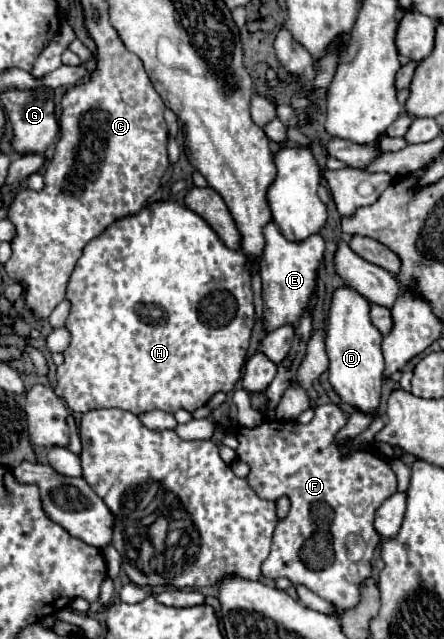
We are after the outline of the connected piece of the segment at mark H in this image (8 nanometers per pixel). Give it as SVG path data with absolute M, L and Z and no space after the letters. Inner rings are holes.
M175 201L153 203L133 217L115 221L107 231L103 231L97 239L93 239L85 247L85 251L83 251L81 259L77 261L77 267L69 279L67 299L71 301L71 313L69 313L65 325L71 333L71 345L63 353L65 363L57 367L55 393L67 401L67 407L73 413L87 413L87 411L103 409L103 407L117 407L117 409L131 411L131 413L145 413L145 411L153 411L153 409L161 409L167 413L175 413L177 409L195 411L195 409L207 405L207 401L215 393L219 393L219 391L229 393L241 377L241 367L245 363L245 357L249 351L249 341L251 341L251 331L253 331L253 291L251 291L249 261L243 253L227 249L203 217L199 217L197 213L193 213L191 209L187 209L183 205L177 205Z

